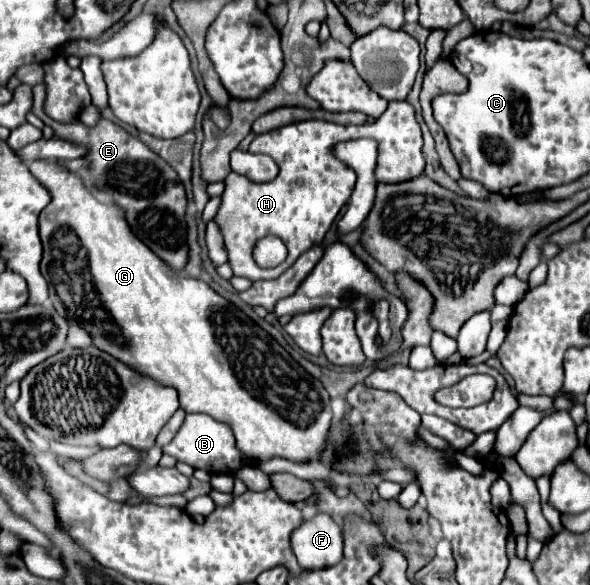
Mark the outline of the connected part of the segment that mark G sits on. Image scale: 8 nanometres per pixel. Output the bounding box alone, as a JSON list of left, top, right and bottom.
[28,160,332,462]

